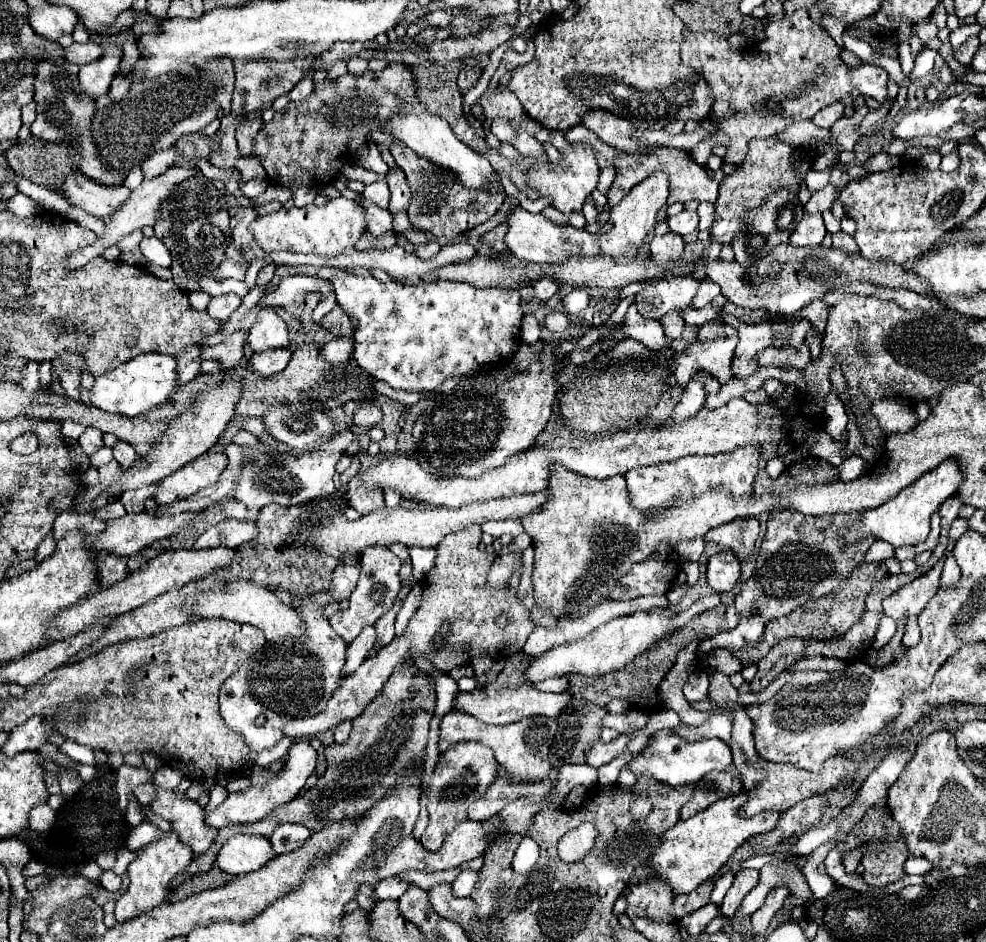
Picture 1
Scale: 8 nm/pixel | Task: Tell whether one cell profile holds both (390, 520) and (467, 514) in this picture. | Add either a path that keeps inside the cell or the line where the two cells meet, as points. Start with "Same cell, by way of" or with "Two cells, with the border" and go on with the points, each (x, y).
Same cell, by way of (429, 520)

